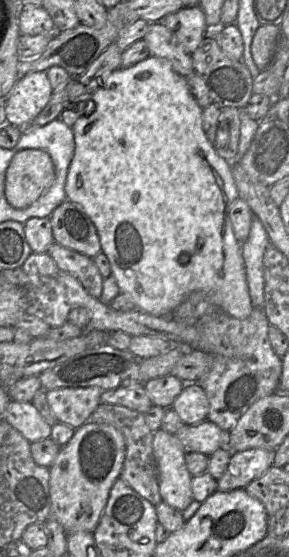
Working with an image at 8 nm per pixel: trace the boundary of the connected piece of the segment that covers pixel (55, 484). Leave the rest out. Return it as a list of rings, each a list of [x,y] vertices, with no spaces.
[[[86,422],[71,439],[60,447],[57,457],[49,467],[49,494],[51,515],[61,524],[65,533],[93,532],[103,513],[114,481],[120,477],[126,454],[122,433],[112,425]]]

